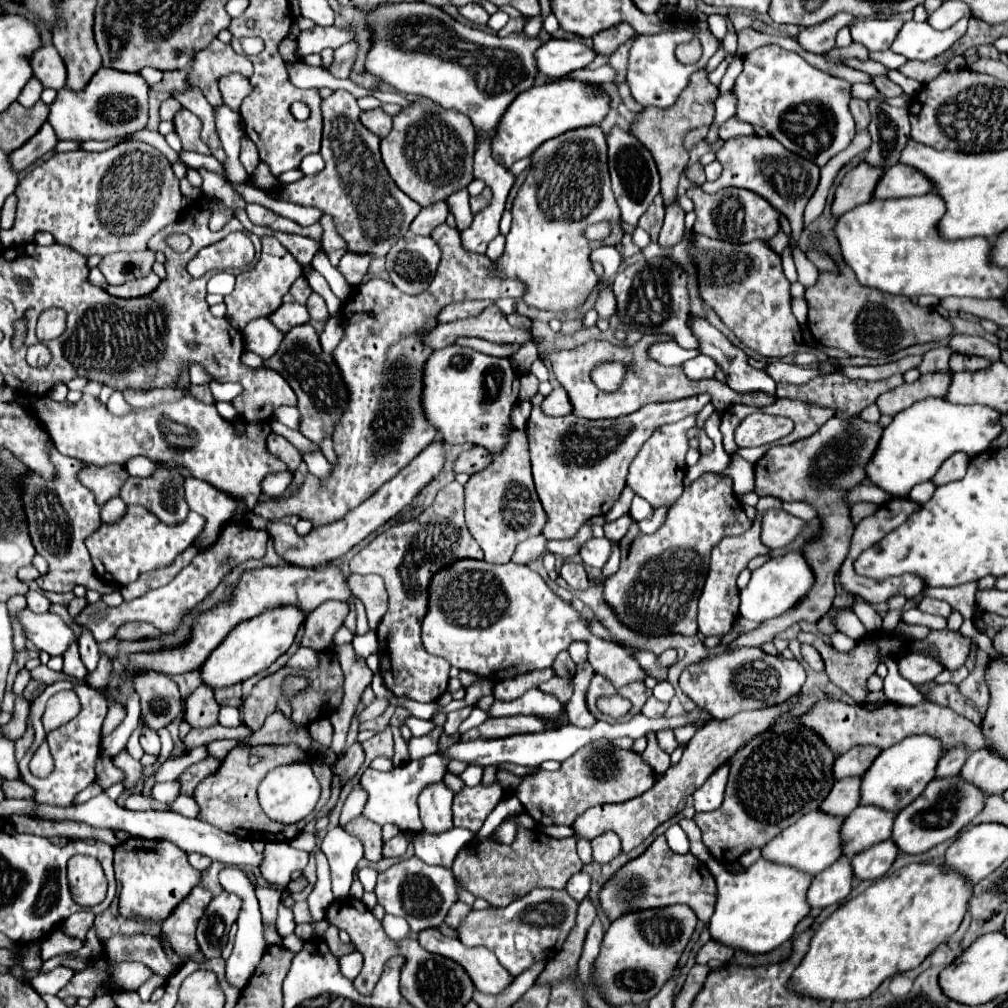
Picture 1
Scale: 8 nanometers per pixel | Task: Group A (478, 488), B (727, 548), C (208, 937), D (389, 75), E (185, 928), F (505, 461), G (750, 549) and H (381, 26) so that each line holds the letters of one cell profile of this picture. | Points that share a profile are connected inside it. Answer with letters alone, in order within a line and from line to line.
A F
B G
C
D H
E

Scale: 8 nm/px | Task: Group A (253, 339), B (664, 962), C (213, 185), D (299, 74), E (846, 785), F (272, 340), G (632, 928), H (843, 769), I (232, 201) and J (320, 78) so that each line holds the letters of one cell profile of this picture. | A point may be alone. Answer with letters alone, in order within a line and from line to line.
A F
B G
C I
D J
E
H

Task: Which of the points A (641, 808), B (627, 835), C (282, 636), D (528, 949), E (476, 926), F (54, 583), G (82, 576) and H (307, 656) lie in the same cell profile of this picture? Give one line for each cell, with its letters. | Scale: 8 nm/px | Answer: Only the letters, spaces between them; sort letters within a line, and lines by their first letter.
A B
C
D E
F G
H

